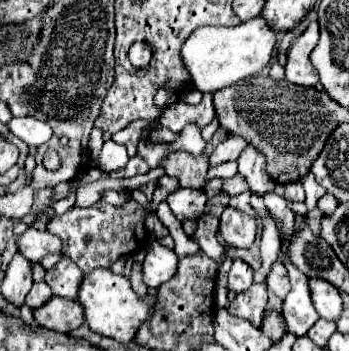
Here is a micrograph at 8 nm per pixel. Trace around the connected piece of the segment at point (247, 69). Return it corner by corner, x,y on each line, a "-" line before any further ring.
258,16
234,28
218,28
218,26
196,28
182,44
180,56
184,68
190,74
192,86
198,88
200,92
216,92
218,88
226,88
228,84
236,84
246,76
256,76
258,72
262,72
262,68
272,58
274,46
276,32
266,24
266,20

